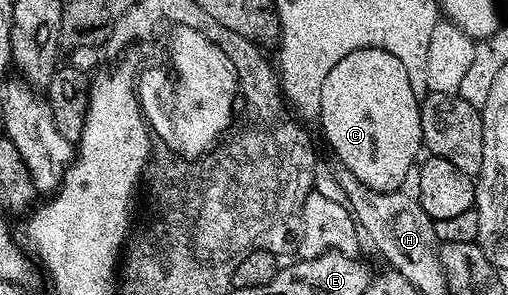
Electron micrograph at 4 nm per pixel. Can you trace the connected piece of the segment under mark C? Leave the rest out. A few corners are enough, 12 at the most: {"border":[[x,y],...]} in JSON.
{"border":[[358,49],[325,75],[317,125],[373,191],[424,148],[409,71]]}

